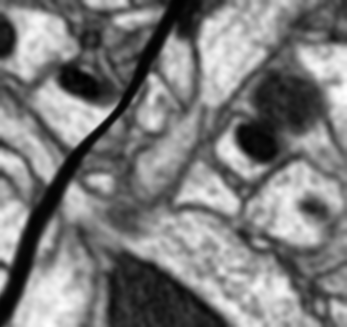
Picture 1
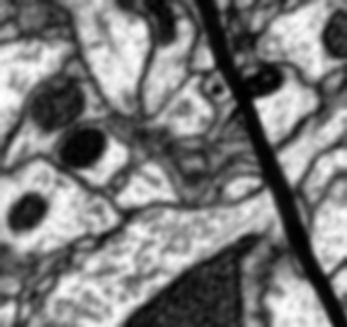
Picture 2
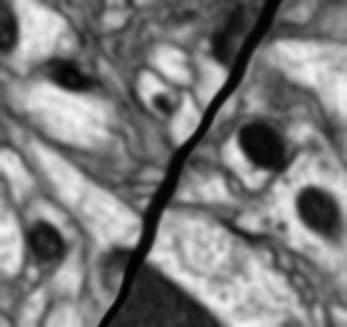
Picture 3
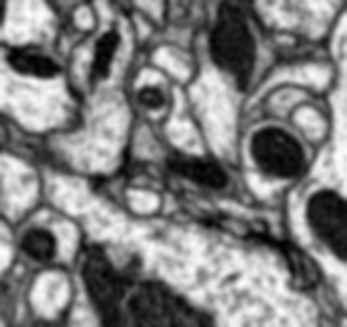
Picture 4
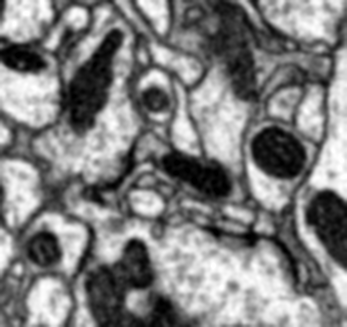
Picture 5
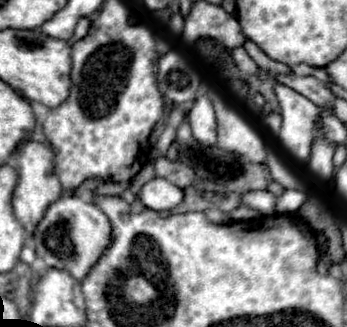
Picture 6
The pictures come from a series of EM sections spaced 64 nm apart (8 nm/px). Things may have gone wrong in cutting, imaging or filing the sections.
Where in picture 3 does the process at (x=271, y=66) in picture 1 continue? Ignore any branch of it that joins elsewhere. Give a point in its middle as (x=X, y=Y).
(x=269, y=78)

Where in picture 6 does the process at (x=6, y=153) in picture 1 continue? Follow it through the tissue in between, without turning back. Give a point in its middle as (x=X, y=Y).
(x=38, y=187)

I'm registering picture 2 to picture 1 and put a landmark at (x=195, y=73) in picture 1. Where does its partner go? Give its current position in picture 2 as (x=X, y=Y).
(x=147, y=78)

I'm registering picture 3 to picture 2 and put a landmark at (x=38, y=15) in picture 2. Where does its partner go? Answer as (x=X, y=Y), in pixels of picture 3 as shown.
(x=312, y=15)

